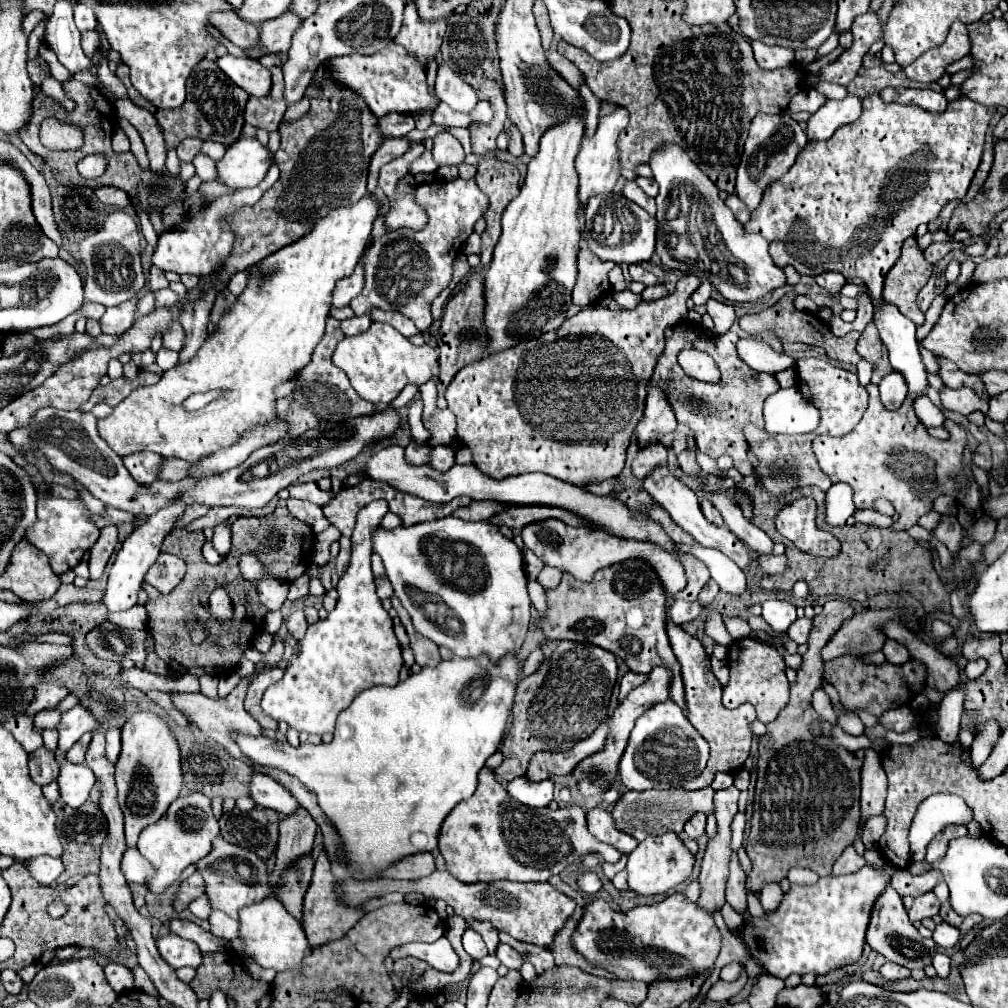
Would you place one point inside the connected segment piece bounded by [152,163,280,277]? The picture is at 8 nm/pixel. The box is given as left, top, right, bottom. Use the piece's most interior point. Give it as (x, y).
(200, 249)

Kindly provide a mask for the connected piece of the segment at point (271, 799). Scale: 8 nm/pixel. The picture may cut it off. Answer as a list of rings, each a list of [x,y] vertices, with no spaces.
[[[254,771],[252,783],[250,783],[250,795],[256,803],[260,801],[258,805],[266,809],[274,809],[282,815],[292,815],[292,811],[298,811],[296,799],[278,781],[274,781],[264,773]]]

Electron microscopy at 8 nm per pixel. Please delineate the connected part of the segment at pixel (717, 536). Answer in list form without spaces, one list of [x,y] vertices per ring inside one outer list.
[[[660,467],[660,469],[654,469],[646,479],[644,479],[644,489],[654,497],[656,503],[660,503],[668,513],[670,517],[686,531],[694,537],[694,541],[702,547],[714,547],[718,551],[722,551],[726,557],[738,561],[738,565],[750,573],[750,577],[756,581],[758,577],[758,571],[756,571],[756,565],[752,565],[752,559],[750,559],[750,553],[746,549],[746,545],[736,539],[736,535],[732,535],[732,531],[728,531],[726,527],[718,527],[714,523],[710,523],[704,515],[702,515],[702,509],[700,509],[700,503],[698,503],[698,497],[692,489],[688,489],[684,483],[678,481],[678,477],[670,475],[668,467]]]

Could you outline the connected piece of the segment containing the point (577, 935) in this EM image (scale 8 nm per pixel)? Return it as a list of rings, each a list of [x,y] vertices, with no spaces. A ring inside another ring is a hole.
[[[672,893],[660,903],[640,905],[630,911],[614,911],[604,899],[594,897],[586,905],[584,915],[572,933],[572,947],[588,963],[608,969],[618,979],[634,979],[650,985],[656,981],[682,981],[696,975],[710,975],[722,947],[722,933],[716,927],[712,915],[704,911],[698,903],[688,901],[684,893]]]

